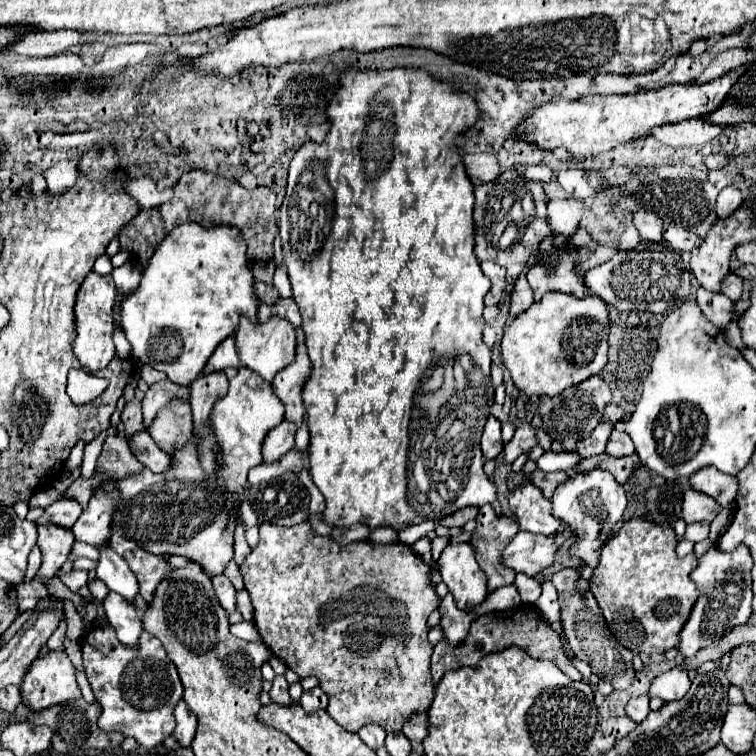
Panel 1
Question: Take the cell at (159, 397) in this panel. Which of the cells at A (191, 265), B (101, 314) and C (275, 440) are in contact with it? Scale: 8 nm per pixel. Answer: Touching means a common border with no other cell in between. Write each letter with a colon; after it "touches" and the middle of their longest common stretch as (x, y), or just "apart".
A: touches (177, 384)
B: apart
C: apart

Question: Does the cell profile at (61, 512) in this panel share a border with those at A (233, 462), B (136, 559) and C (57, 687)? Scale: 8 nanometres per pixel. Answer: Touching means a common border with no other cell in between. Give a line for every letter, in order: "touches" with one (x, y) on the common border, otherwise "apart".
A: touches (75, 501)
B: apart
C: apart

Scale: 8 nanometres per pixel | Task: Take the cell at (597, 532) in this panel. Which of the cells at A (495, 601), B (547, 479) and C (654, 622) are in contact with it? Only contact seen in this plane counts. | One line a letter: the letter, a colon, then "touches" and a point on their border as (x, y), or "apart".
A: apart
B: touches (559, 487)
C: touches (599, 553)

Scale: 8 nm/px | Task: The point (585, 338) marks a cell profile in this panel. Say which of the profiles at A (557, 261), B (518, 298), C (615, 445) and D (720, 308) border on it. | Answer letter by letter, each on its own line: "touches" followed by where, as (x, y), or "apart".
A: touches (559, 292)
B: touches (522, 312)
C: apart
D: apart

